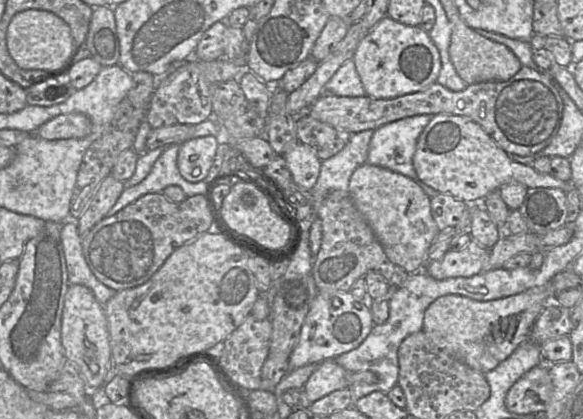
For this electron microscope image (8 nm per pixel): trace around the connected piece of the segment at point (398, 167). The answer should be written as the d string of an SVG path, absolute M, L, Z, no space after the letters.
M422 114L406 117L375 129L369 143L367 156L367 163L411 178L430 198L436 196L438 192L419 179L414 170L412 158L416 149L417 140L423 129L430 122L432 116L434 115Z

